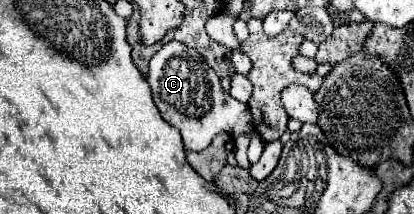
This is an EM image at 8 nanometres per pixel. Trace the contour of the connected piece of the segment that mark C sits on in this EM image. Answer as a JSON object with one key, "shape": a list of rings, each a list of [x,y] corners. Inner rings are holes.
{"shape":[[[181,42],[165,44],[149,62],[147,82],[153,92],[155,106],[159,108],[165,122],[175,126],[185,142],[185,150],[203,150],[219,132],[229,132],[233,136],[249,134],[253,130],[251,110],[245,102],[235,100],[223,90],[215,70],[207,66],[203,56],[183,46]],[[211,76],[211,80],[207,78]]]}

